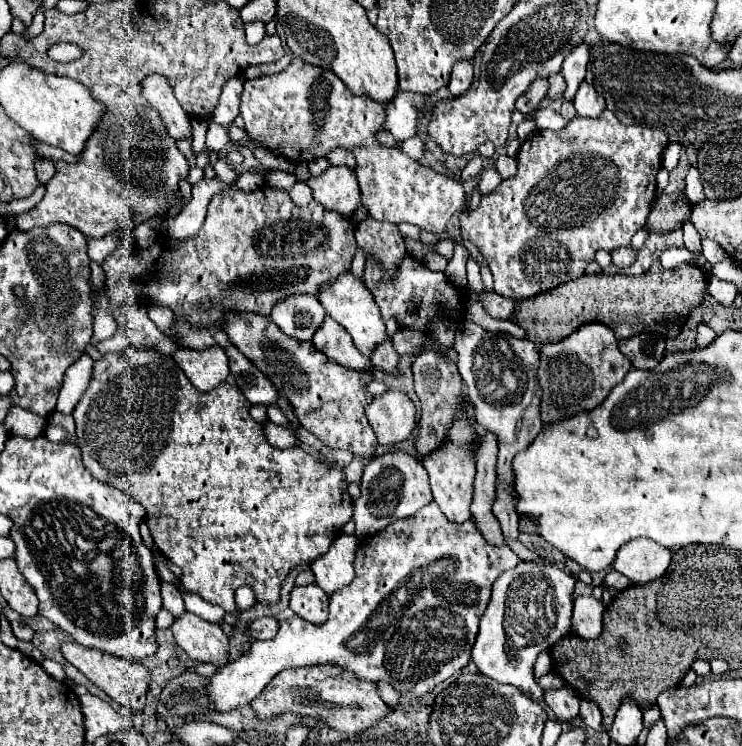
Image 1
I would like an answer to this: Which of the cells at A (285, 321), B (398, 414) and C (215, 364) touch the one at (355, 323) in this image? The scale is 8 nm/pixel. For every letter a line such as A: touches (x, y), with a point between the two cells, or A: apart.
A: touches (322, 306)
B: apart
C: apart

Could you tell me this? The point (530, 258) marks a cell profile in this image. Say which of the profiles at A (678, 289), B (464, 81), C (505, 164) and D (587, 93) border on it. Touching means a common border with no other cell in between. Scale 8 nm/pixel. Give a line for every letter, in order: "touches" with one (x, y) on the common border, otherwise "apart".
A: touches (551, 288)
B: apart
C: touches (515, 172)
D: touches (590, 117)

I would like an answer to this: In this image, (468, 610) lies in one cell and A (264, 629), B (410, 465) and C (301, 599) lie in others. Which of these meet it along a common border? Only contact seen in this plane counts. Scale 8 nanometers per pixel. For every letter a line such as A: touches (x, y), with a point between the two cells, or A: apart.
A: touches (272, 637)
B: touches (396, 520)
C: touches (317, 623)

